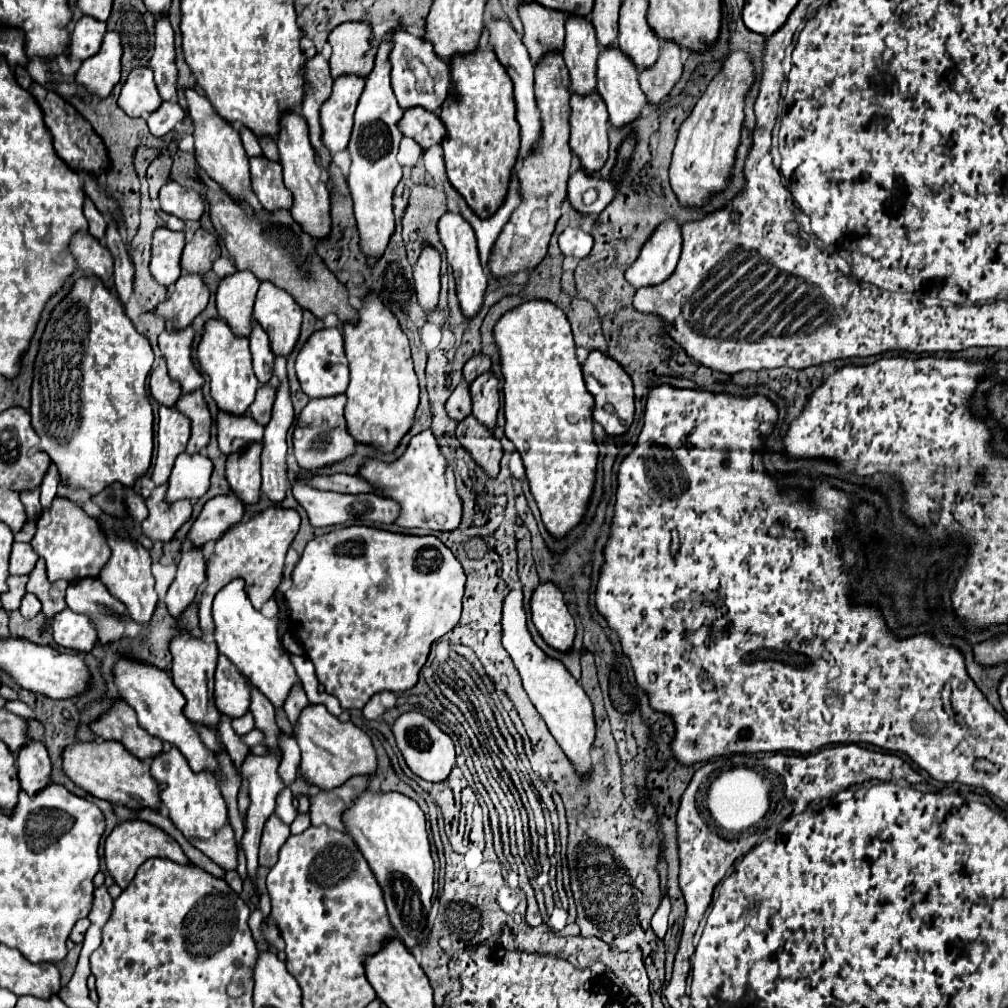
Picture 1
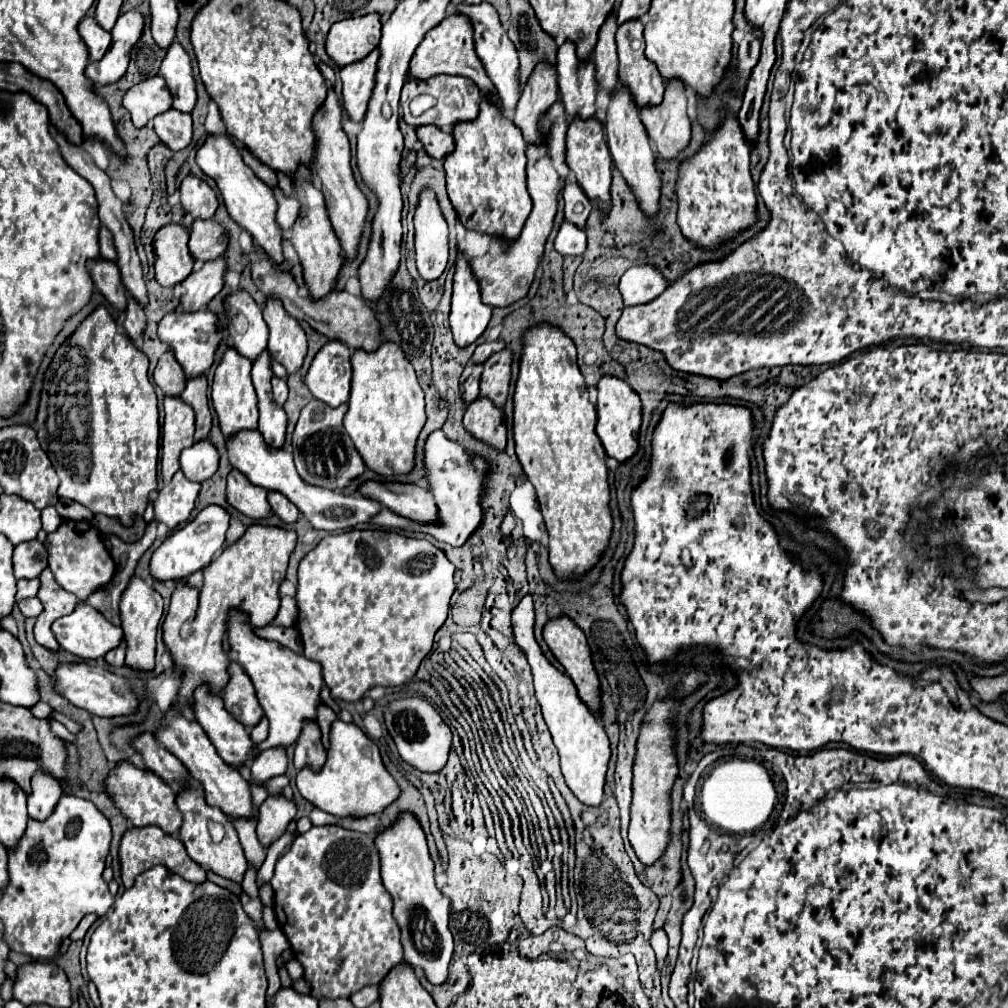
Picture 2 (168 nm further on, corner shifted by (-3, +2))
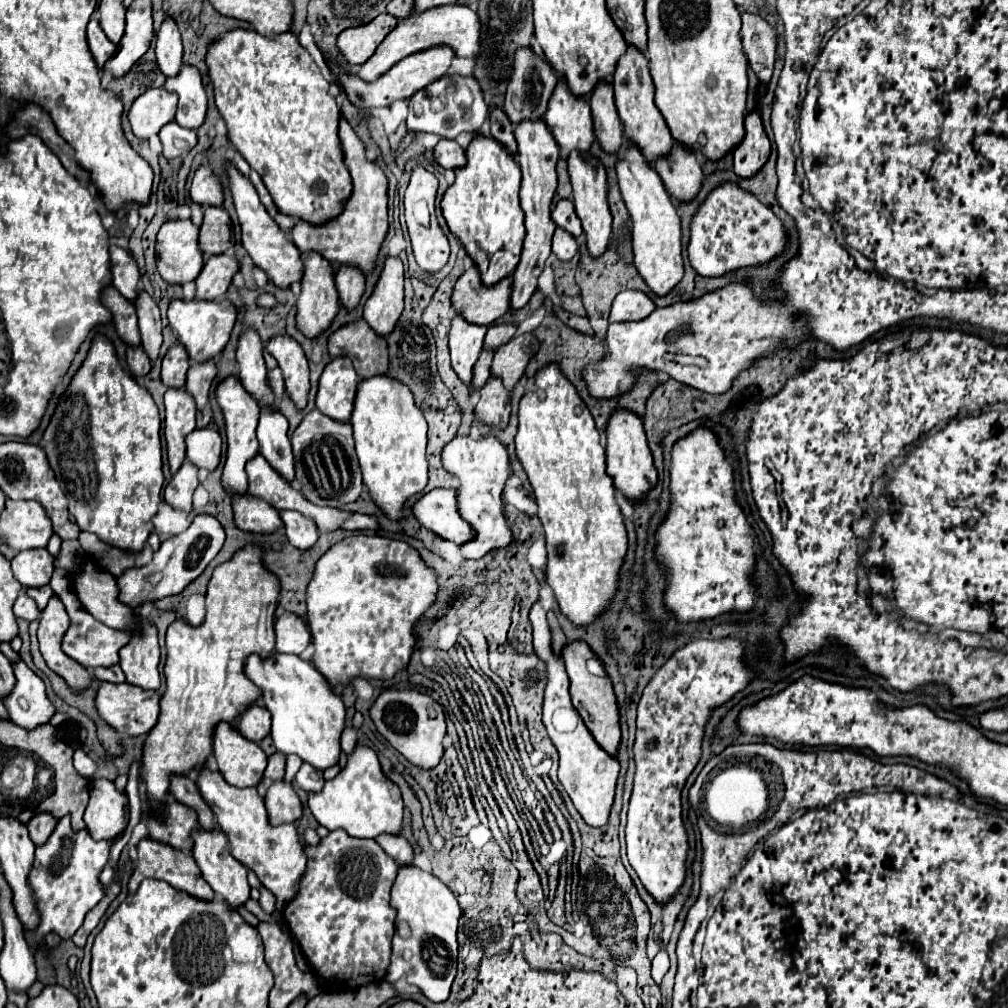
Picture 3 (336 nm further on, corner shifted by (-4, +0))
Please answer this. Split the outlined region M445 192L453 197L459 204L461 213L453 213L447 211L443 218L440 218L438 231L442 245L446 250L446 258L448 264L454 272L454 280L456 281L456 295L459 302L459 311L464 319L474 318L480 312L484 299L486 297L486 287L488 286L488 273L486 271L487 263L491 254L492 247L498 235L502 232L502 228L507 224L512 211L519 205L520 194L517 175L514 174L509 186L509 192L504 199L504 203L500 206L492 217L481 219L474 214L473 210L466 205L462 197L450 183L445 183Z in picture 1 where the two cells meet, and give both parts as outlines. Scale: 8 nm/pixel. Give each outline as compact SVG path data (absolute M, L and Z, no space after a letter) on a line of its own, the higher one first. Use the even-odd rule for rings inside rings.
M513 175L504 203L488 219L481 219L479 216L476 216L473 210L466 205L466 201L463 201L460 194L448 182L445 183L445 192L457 201L462 218L472 226L477 241L480 263L486 268L494 242L496 242L498 235L502 232L502 228L507 224L512 211L521 202L517 175Z
M447 211L443 218L440 218L438 231L442 245L446 250L448 264L454 272L456 281L456 295L459 302L459 311L464 319L474 318L480 312L484 299L486 297L486 287L488 286L488 273L486 268L480 263L480 257L477 248L477 241L472 226L461 213Z

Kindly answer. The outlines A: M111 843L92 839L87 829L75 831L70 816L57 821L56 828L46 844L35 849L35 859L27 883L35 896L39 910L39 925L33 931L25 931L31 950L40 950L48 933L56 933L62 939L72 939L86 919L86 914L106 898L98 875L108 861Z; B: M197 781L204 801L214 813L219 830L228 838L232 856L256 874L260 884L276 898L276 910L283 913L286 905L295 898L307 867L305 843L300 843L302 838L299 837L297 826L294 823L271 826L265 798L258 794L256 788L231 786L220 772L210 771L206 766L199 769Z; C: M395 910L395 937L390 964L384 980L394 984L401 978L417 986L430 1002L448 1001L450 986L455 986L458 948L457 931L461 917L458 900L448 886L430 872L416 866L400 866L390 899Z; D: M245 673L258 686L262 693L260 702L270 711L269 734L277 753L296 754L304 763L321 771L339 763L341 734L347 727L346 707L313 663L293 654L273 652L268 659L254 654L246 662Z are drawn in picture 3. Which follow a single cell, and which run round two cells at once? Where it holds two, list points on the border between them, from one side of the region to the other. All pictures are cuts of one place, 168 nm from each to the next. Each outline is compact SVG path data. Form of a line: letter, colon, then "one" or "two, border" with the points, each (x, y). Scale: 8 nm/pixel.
A: one
B: one
C: one
D: one

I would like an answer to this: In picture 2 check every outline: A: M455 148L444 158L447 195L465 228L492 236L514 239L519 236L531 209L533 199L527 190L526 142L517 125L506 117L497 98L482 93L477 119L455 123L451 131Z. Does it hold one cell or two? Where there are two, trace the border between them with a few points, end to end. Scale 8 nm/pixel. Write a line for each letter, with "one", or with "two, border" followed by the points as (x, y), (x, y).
A: one

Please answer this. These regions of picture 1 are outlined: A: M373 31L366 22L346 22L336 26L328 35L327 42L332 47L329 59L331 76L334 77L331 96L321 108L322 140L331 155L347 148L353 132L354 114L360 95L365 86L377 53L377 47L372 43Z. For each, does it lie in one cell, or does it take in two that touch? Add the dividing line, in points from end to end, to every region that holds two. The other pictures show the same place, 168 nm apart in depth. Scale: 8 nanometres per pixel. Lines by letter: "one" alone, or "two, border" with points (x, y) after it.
A: two, border (364, 77), (355, 73), (345, 73), (334, 78)

